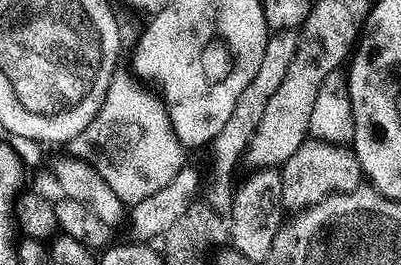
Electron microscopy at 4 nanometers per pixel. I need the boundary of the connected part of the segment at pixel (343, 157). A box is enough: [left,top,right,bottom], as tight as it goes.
[280,139,364,211]

